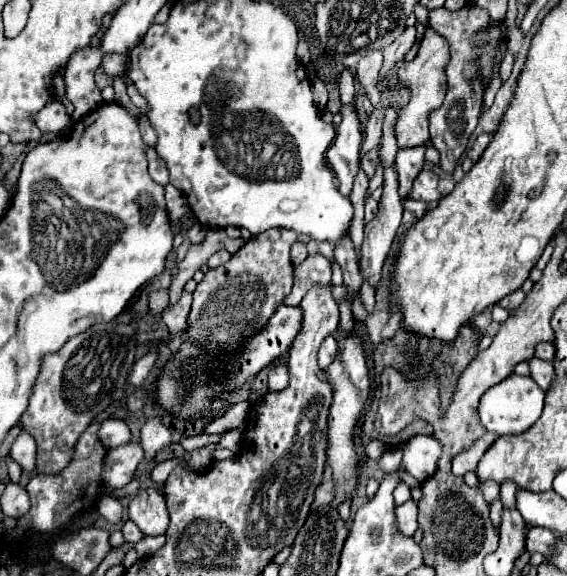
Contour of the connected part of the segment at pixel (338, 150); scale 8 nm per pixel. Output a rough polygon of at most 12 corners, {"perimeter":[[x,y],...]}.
{"perimeter":[[342,105],[342,123],[328,149],[338,191],[348,197],[360,161],[356,105]]}

